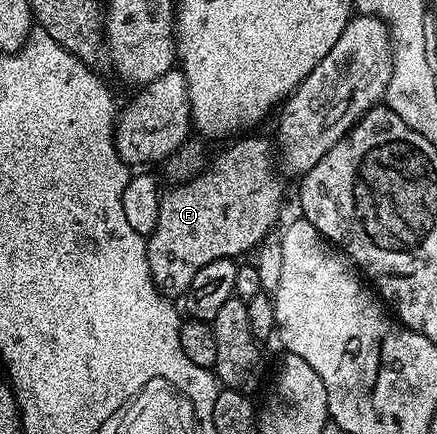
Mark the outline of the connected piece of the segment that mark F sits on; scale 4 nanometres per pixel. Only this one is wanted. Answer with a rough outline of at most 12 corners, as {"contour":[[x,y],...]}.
{"contour":[[237,138],[161,196],[147,266],[184,297],[274,231],[275,148]]}

